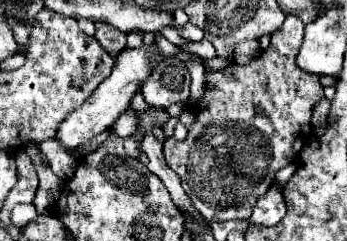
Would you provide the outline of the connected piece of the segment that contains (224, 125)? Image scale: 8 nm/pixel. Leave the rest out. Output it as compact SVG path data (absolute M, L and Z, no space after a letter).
M286 16L284 24L272 34L272 42L260 56L250 64L232 64L224 70L206 72L206 88L200 102L188 104L186 110L196 114L194 124L188 128L188 136L182 142L164 142L164 156L168 166L178 174L180 184L192 206L202 214L202 218L212 222L226 220L246 220L252 216L256 200L266 194L274 176L280 168L294 162L300 150L308 144L312 136L312 106L322 98L322 84L316 74L306 74L296 66L298 46L302 44L304 24L300 18Z

